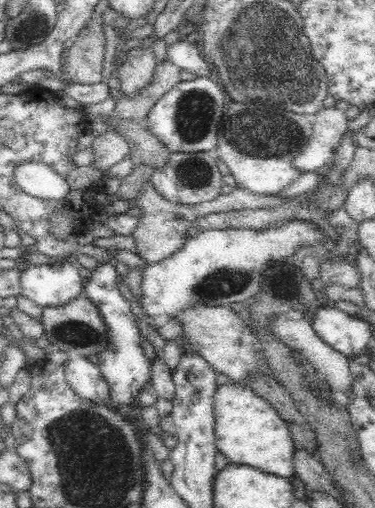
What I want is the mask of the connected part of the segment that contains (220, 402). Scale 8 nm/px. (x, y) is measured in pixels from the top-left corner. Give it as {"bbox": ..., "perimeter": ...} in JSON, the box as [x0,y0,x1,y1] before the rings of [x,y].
{"bbox":[214,381,294,479],"perimeter":[[[228,381],[220,385],[214,397],[217,449],[230,463],[257,467],[265,473],[290,479],[294,475],[294,439],[285,420],[267,400],[255,394],[249,385]]]}

